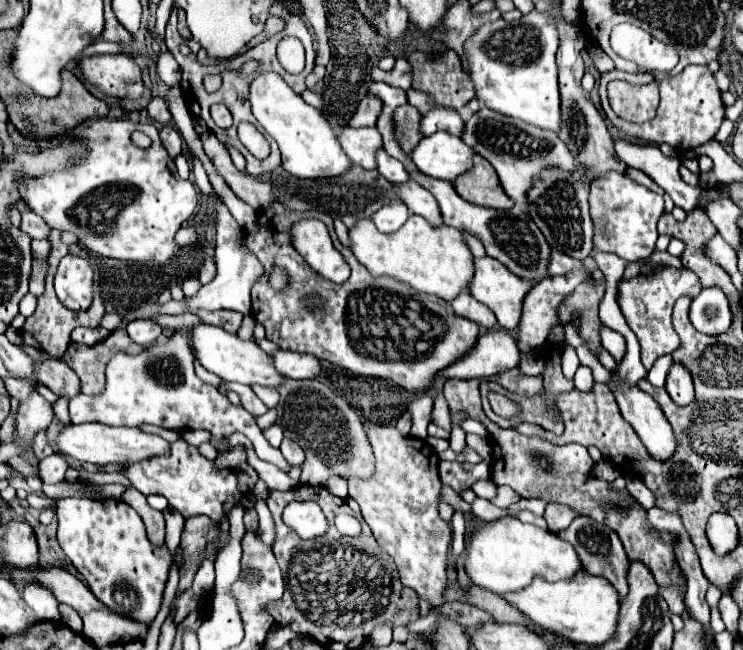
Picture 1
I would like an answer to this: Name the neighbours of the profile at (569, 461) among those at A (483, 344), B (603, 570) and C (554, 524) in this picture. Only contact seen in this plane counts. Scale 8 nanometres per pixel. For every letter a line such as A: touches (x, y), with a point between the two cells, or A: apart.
A: touches (464, 378)
B: touches (612, 530)
C: touches (566, 506)

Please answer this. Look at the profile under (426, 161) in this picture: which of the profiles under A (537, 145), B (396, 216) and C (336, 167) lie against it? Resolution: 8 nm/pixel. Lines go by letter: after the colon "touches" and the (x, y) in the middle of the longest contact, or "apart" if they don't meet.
A: touches (468, 144)
B: apart
C: apart

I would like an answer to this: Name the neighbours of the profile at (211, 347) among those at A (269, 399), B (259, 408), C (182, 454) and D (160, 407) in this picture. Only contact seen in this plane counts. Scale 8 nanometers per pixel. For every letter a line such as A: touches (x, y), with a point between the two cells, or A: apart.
A: touches (264, 386)
B: touches (239, 383)
C: apart
D: touches (191, 346)

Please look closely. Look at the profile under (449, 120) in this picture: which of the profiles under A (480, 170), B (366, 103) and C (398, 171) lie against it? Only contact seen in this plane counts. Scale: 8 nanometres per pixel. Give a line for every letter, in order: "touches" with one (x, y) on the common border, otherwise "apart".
A: apart
B: apart
C: apart

